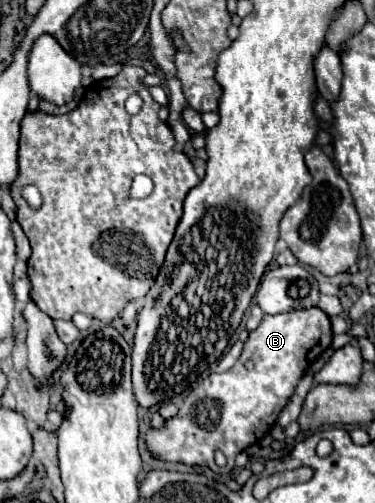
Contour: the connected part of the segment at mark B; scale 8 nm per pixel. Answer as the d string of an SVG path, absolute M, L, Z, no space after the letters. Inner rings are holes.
M318 307L266 315L260 327L250 331L244 351L232 369L224 373L210 373L210 377L200 381L194 391L188 393L180 411L168 419L164 427L152 427L146 431L146 449L160 461L178 461L210 467L214 473L232 473L236 469L236 455L270 433L306 367L324 353L324 339L330 343L332 329L328 315ZM248 359L254 359L252 371L244 367L244 361ZM206 405L210 405L210 417ZM216 451L226 455L226 467L218 467L214 463Z

